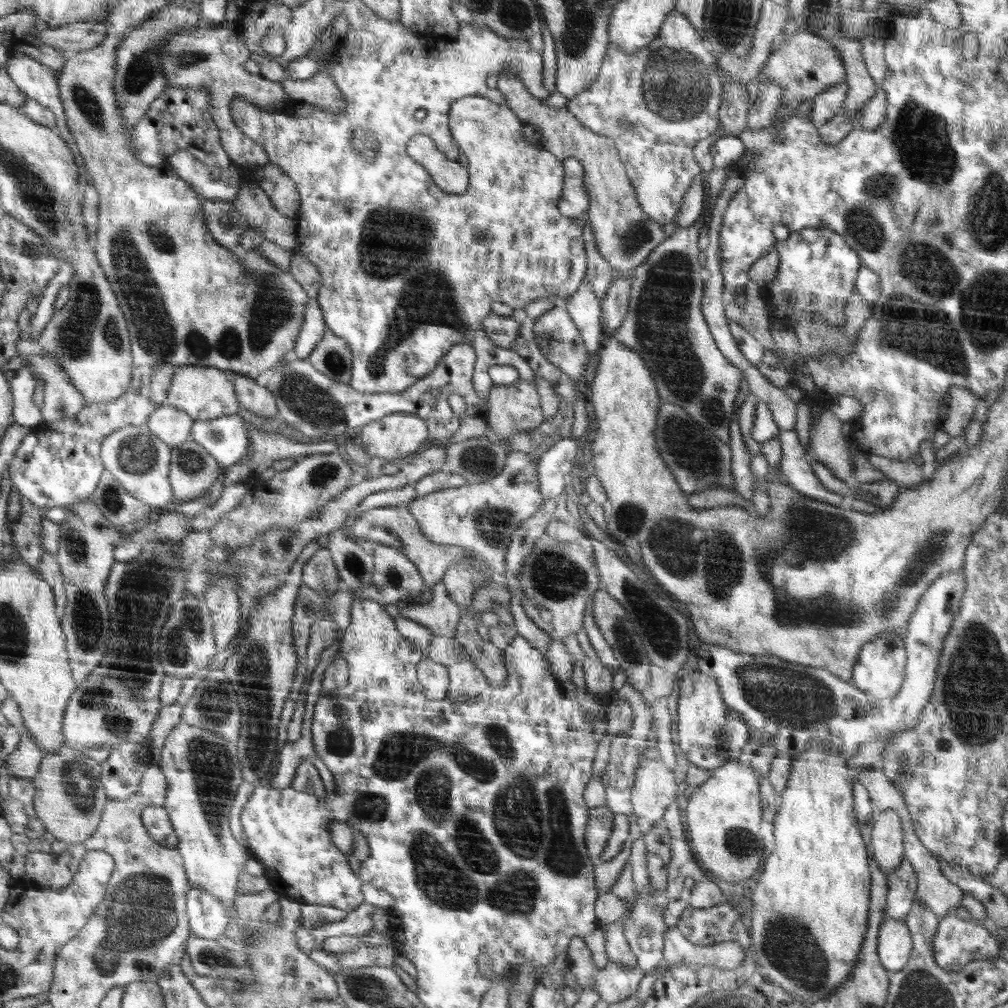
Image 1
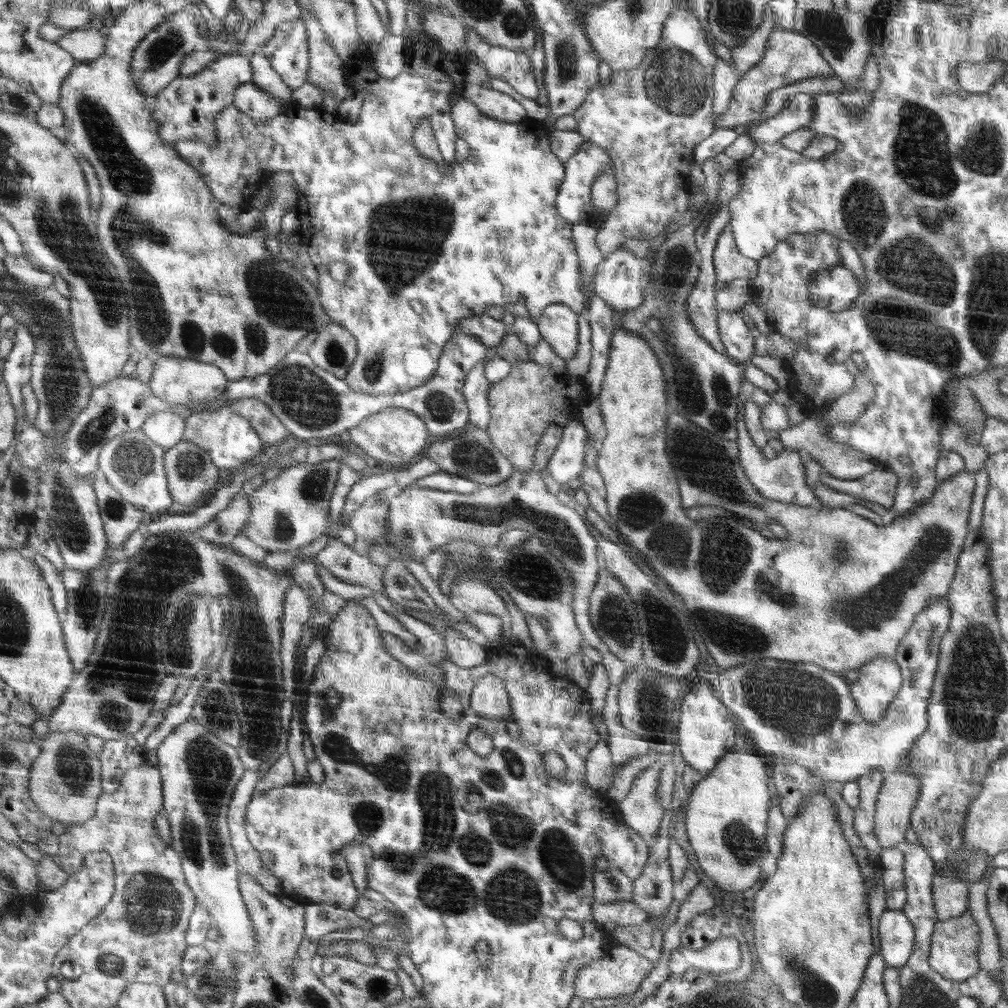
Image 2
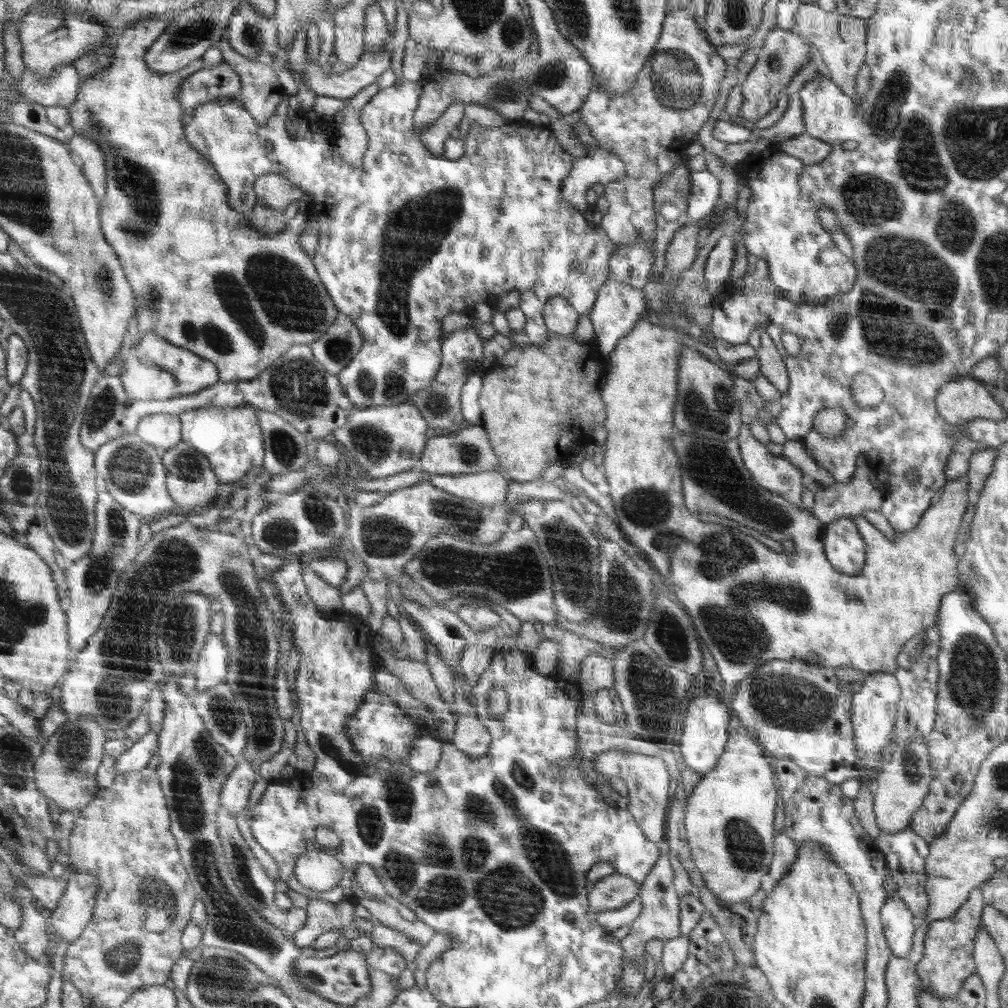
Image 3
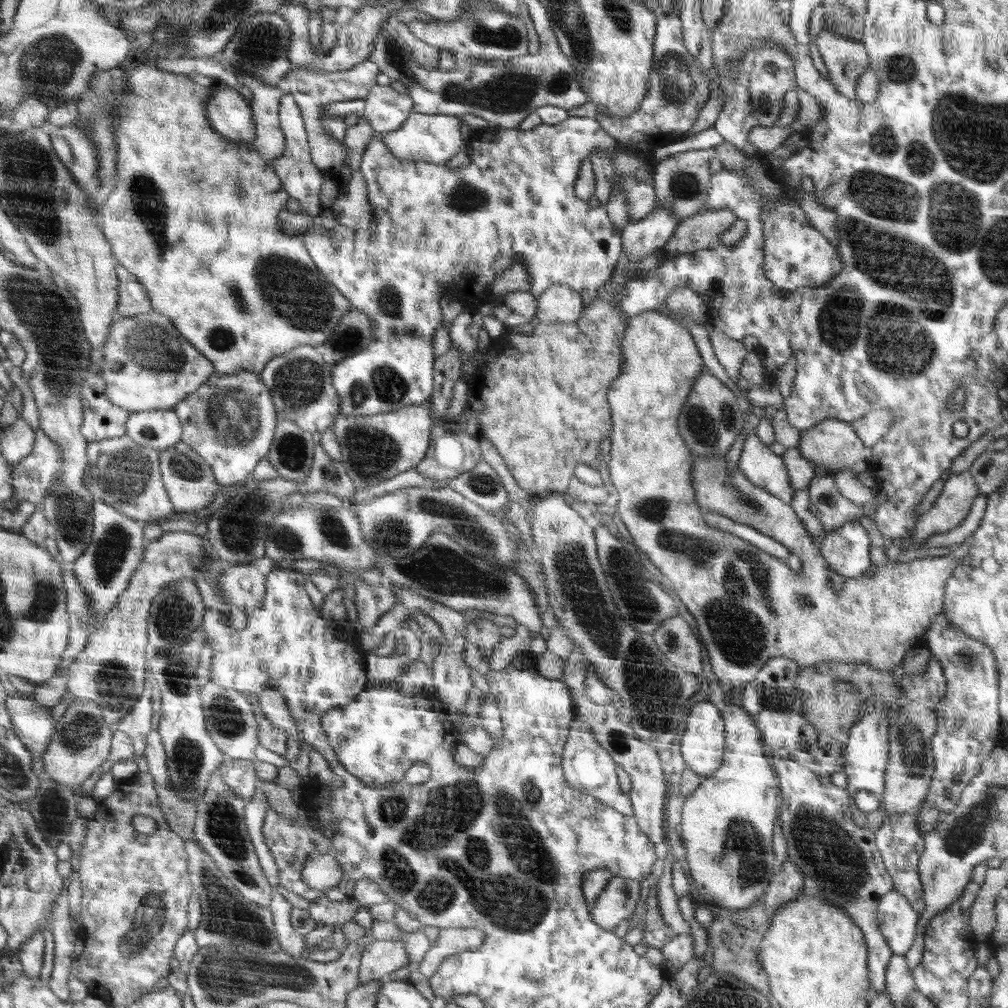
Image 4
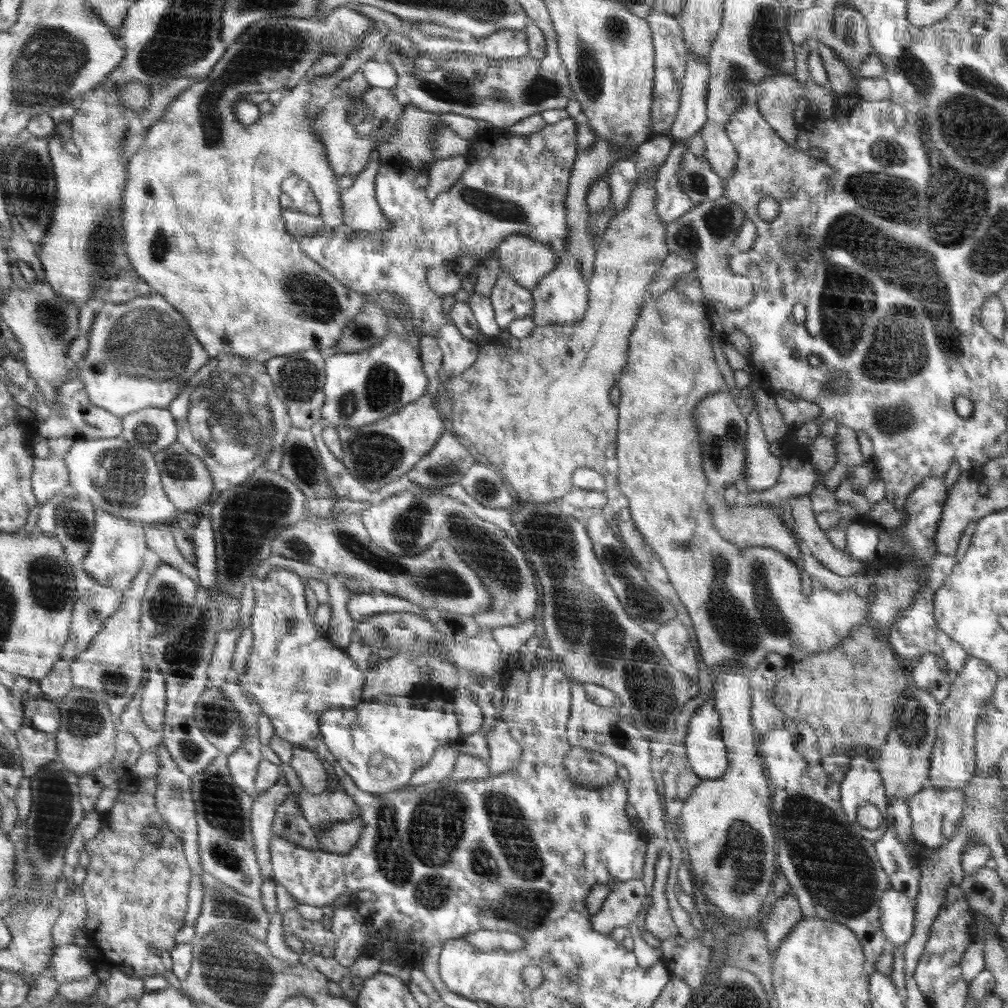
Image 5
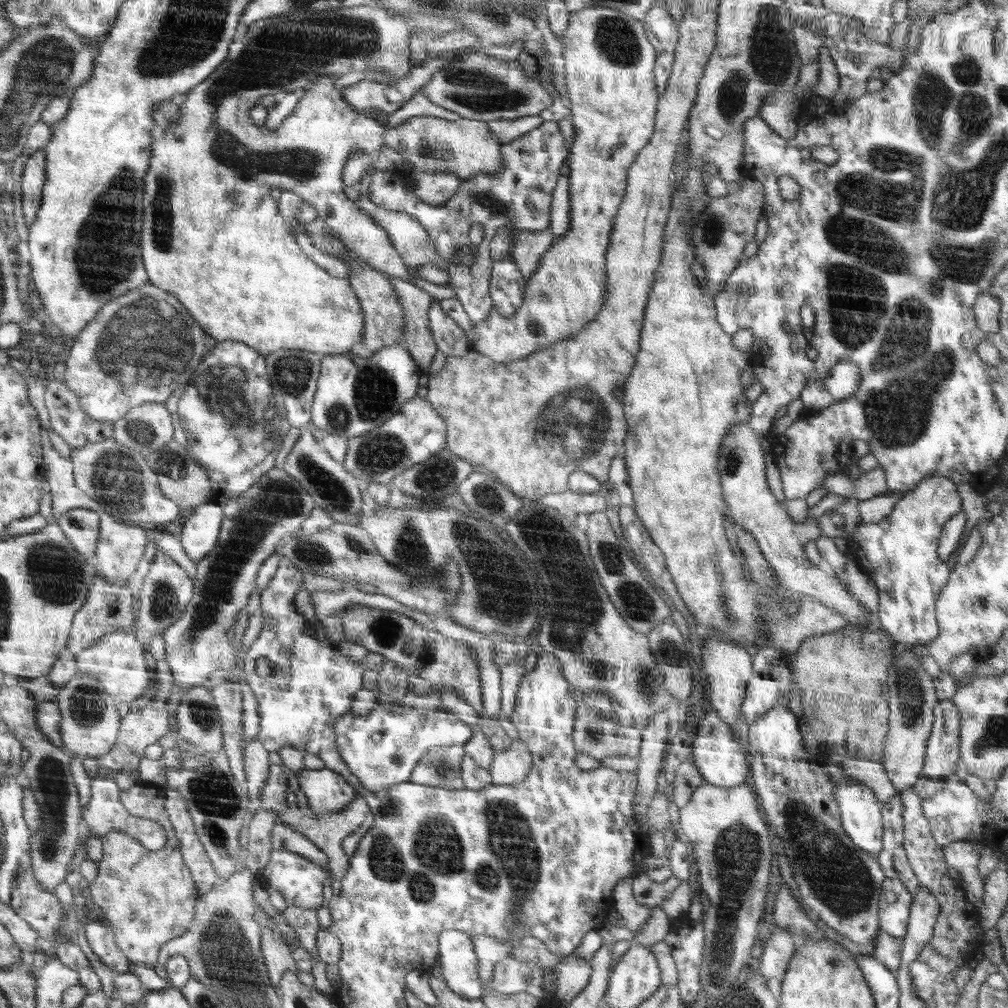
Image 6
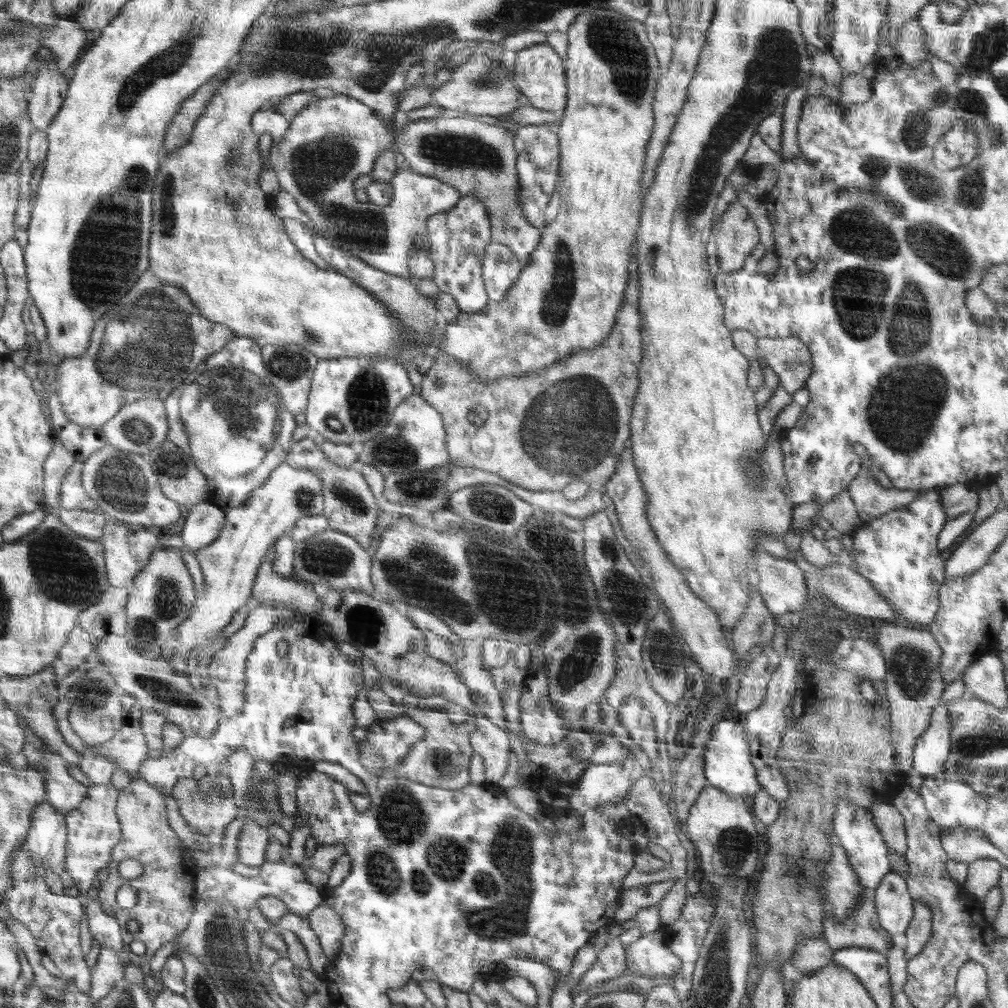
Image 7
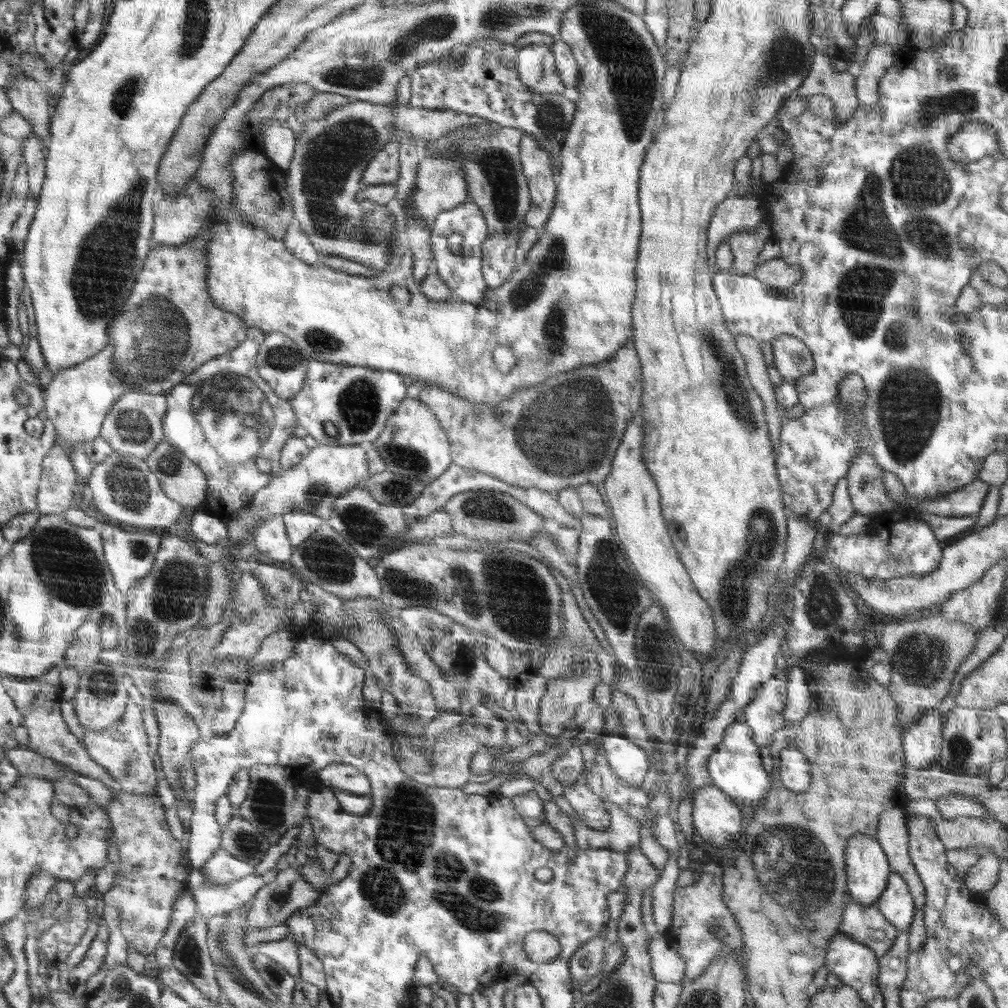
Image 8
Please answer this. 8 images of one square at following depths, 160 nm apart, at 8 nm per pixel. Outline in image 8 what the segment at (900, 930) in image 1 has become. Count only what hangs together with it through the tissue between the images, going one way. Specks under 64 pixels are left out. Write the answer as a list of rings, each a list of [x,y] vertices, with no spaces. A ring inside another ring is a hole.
[[[890,873],[884,893],[876,902],[886,920],[899,931],[908,931],[915,913],[915,904],[906,881],[896,873]]]

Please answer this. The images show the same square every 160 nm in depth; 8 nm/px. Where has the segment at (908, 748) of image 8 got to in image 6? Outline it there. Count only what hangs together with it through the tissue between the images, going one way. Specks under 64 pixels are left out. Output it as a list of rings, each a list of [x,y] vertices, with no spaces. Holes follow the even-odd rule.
[[[951,699],[937,703],[926,745],[922,777],[940,779],[957,773],[960,759],[960,713]]]

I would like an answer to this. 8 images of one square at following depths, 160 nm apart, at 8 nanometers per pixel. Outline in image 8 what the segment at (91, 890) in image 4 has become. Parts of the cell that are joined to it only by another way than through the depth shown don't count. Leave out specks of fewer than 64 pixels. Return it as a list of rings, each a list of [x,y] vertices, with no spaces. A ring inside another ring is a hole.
[[[120,792],[107,806],[108,817],[111,818],[112,829],[119,848],[119,860],[115,872],[115,883],[110,891],[104,893],[105,905],[114,906],[120,915],[120,930],[128,941],[129,948],[142,954],[149,954],[158,946],[170,924],[172,902],[177,900],[183,891],[188,889],[188,876],[193,866],[186,858],[186,848],[170,833],[162,802],[156,796],[140,797]]]

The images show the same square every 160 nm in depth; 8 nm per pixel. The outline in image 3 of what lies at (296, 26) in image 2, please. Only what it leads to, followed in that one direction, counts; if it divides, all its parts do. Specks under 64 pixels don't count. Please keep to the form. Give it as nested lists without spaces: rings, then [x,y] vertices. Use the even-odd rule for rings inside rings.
[[[280,48],[277,54],[272,55],[271,60],[278,68],[279,78],[282,81],[285,94],[282,98],[282,103],[279,104],[278,110],[275,112],[275,116],[269,119],[269,122],[264,126],[256,124],[256,120],[252,118],[252,113],[248,112],[247,108],[244,108],[244,103],[239,97],[219,98],[212,102],[206,101],[204,104],[197,106],[190,118],[187,119],[184,130],[188,136],[188,142],[211,162],[220,178],[224,180],[225,186],[228,188],[228,202],[236,211],[246,214],[252,212],[255,202],[251,199],[251,190],[253,182],[261,174],[277,172],[282,176],[286,176],[295,188],[312,195],[312,208],[314,209],[316,222],[318,222],[318,239],[313,254],[316,272],[319,273],[324,288],[327,288],[328,296],[331,296],[336,310],[338,310],[339,314],[346,314],[348,318],[352,318],[362,338],[361,350],[337,374],[343,391],[350,397],[352,405],[360,408],[402,405],[409,403],[413,394],[422,391],[424,387],[432,383],[436,375],[439,374],[440,367],[443,366],[443,343],[445,339],[442,338],[442,319],[448,316],[448,314],[452,314],[452,312],[472,315],[475,312],[476,304],[487,304],[487,300],[496,300],[496,298],[500,300],[508,292],[518,290],[520,292],[519,308],[526,317],[526,324],[524,325],[524,330],[518,332],[511,330],[510,338],[520,346],[542,346],[542,344],[546,346],[548,344],[550,332],[547,329],[546,319],[543,317],[543,310],[554,296],[562,296],[564,300],[567,300],[576,309],[576,312],[579,312],[579,315],[588,315],[591,312],[600,288],[610,278],[608,276],[609,260],[611,260],[613,252],[618,249],[618,245],[590,217],[594,208],[587,204],[585,194],[588,187],[592,186],[592,184],[605,185],[609,182],[620,180],[625,175],[625,166],[619,156],[599,147],[599,142],[596,140],[596,137],[593,137],[591,128],[588,128],[588,125],[585,125],[582,121],[571,125],[579,138],[579,142],[587,149],[586,155],[575,160],[575,166],[572,166],[570,154],[562,149],[549,127],[542,125],[532,126],[524,120],[506,122],[504,125],[496,128],[486,128],[470,120],[470,130],[468,131],[465,144],[463,145],[456,135],[451,136],[445,142],[445,151],[441,157],[433,155],[427,148],[424,148],[423,140],[420,140],[420,135],[415,125],[414,114],[419,104],[420,95],[423,92],[423,83],[420,80],[410,81],[403,79],[398,80],[395,86],[378,91],[370,98],[368,104],[361,108],[360,120],[366,130],[368,144],[362,159],[362,166],[354,168],[339,155],[338,146],[336,146],[337,136],[330,136],[331,119],[308,120],[305,118],[305,114],[301,115],[301,118],[298,119],[296,135],[292,136],[292,128],[288,128],[290,102],[287,96],[296,95],[298,83],[296,83],[289,67],[288,53],[283,52],[283,49]],[[402,154],[406,154],[410,158],[410,162],[402,162],[400,160]]]

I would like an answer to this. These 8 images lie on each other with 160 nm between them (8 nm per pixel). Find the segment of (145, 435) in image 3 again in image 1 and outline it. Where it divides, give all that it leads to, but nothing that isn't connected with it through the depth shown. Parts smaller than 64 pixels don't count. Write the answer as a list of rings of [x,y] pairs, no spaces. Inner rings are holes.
[[[163,404],[152,412],[147,421],[147,427],[162,442],[170,447],[175,447],[187,442],[195,422],[194,418],[190,417],[184,410]]]

